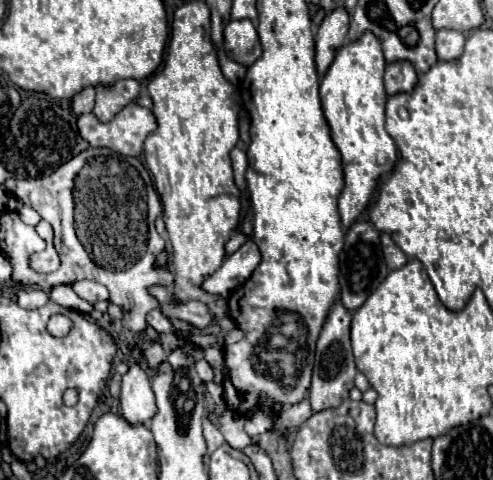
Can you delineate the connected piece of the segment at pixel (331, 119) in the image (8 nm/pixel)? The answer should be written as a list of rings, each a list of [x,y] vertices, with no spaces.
[[[366,32],[358,42],[350,42],[338,50],[332,66],[320,80],[322,110],[330,126],[332,142],[342,154],[346,186],[338,198],[338,208],[346,228],[350,228],[366,208],[380,176],[388,174],[398,160],[396,144],[384,128],[384,106],[388,100],[382,82],[384,68],[386,60],[380,48],[380,40],[376,40],[372,32]]]

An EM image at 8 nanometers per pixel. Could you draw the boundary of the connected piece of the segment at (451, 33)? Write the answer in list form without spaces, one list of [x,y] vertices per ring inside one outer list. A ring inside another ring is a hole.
[[[438,30],[436,32],[436,54],[440,62],[458,60],[464,50],[464,34],[456,30]]]

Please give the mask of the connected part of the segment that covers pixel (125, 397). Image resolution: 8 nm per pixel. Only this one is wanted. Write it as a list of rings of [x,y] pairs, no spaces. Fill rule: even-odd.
[[[132,348],[130,370],[122,378],[120,410],[122,410],[122,418],[130,424],[146,424],[158,412],[154,402],[154,392],[150,388],[150,380],[140,366],[138,348]]]

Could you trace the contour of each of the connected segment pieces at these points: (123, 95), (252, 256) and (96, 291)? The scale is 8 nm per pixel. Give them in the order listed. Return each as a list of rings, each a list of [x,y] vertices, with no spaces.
[[[118,80],[110,88],[96,88],[96,106],[94,116],[100,122],[110,122],[122,108],[132,104],[140,96],[140,82],[136,80]]]
[[[246,240],[232,256],[224,260],[224,264],[212,276],[206,278],[202,288],[210,294],[228,298],[232,290],[236,290],[240,284],[244,284],[244,280],[250,278],[250,274],[260,264],[260,260],[262,256],[260,256],[256,242]]]
[[[82,280],[82,282],[74,282],[72,284],[74,292],[88,300],[88,302],[98,302],[98,300],[108,300],[108,290],[106,286],[98,284],[98,282],[90,282],[90,280]]]

